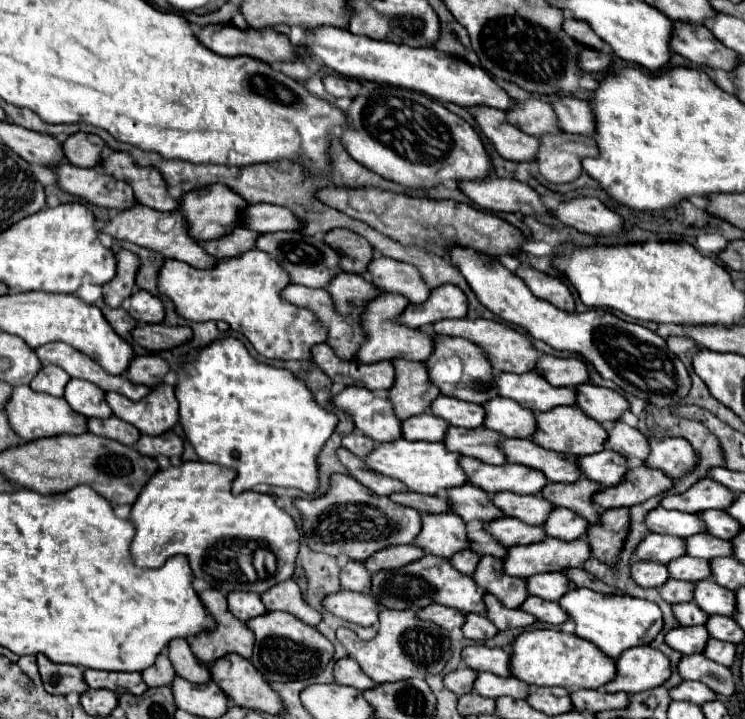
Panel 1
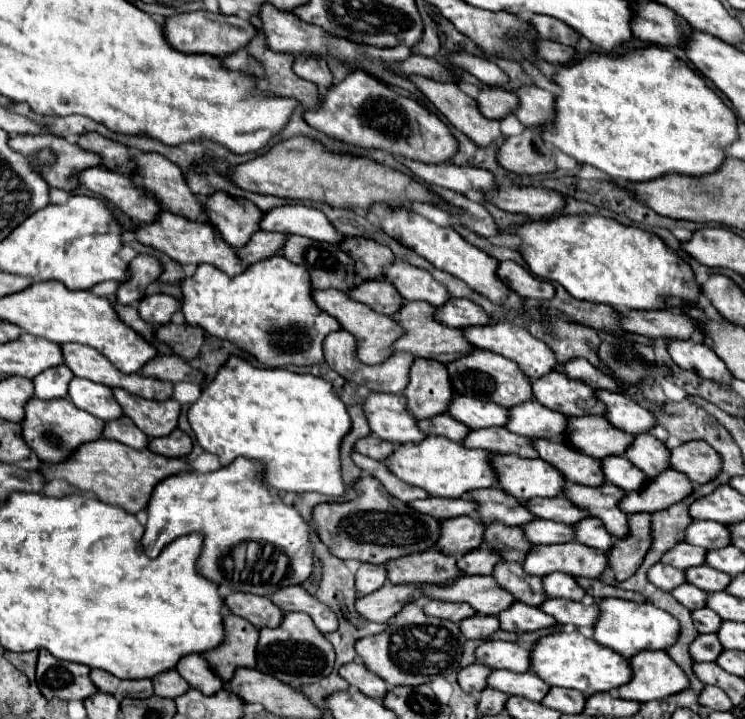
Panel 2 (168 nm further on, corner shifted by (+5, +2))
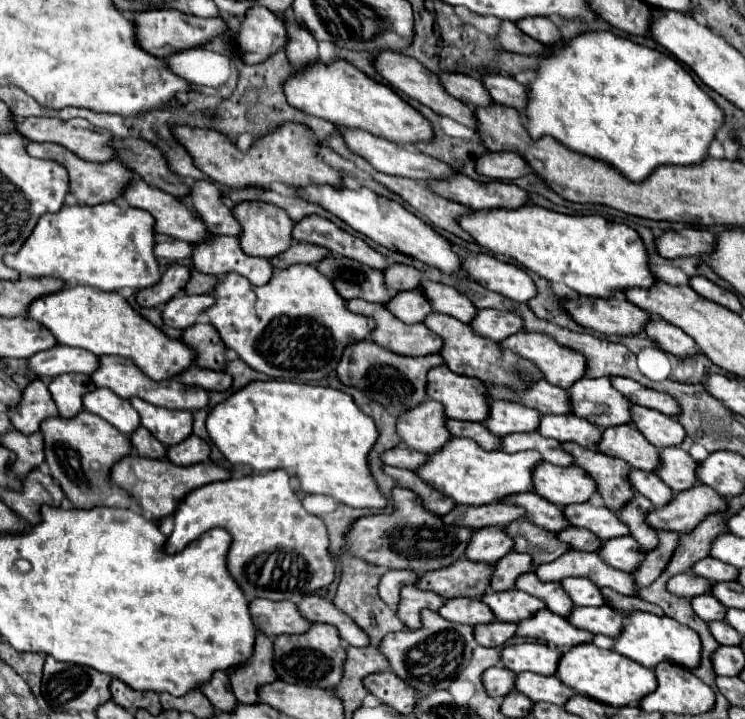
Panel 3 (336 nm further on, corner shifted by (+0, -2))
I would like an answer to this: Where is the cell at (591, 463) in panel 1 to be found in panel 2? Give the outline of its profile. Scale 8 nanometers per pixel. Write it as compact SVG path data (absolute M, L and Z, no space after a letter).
M611 455L603 459L603 471L609 483L623 487L625 491L639 491L647 483L647 475L643 475L643 471L639 471L639 467L625 457Z

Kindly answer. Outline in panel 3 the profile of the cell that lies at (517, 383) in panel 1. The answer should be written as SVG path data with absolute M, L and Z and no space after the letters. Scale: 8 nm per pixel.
M578 379L568 389L572 415L590 421L602 429L630 423L630 401L616 393L610 379Z

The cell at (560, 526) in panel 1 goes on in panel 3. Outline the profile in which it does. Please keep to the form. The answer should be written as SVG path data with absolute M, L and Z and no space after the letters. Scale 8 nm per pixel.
M630 535L604 541L598 553L608 565L612 565L620 571L628 571L628 573L632 573L636 563L640 563L640 559L644 559L644 551L640 551L638 543Z

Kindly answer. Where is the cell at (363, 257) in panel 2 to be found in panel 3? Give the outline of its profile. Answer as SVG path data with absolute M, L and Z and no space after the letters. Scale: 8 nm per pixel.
M390 263L384 271L384 283L392 293L408 291L408 289L418 289L420 287L420 271L416 271L410 265L402 263Z

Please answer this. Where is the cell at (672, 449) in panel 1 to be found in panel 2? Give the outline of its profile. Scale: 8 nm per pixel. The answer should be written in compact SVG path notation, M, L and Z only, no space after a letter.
M689 441L671 449L671 467L685 473L693 483L709 483L721 471L721 455L705 441Z

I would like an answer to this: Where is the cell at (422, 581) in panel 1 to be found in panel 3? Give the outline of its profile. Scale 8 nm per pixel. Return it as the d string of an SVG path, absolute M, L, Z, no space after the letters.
M508 589L508 591L486 591L480 597L496 615L498 621L510 621L518 623L520 619L526 619L526 615L534 615L540 611L540 607L546 607L544 601L518 591L518 589Z

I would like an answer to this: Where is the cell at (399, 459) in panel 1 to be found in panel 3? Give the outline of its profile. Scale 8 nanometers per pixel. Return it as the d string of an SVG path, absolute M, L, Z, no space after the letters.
M452 437L444 447L428 455L428 461L420 465L416 475L442 495L464 505L494 503L512 493L532 491L532 469L542 461L536 451L484 451L472 439Z

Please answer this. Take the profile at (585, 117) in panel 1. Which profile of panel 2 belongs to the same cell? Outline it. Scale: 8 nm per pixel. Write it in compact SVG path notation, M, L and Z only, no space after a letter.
M535 85L519 87L513 93L519 99L519 105L513 111L513 115L525 127L537 127L539 123L545 123L553 117L553 93L539 89Z

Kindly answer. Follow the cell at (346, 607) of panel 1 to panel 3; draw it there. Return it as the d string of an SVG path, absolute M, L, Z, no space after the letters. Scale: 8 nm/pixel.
M406 585L400 591L400 601L396 607L396 615L400 617L400 621L410 627L416 629L420 627L420 611L422 609L432 609L438 611L438 607L444 603L444 597L432 593L432 591L420 591L414 585Z

